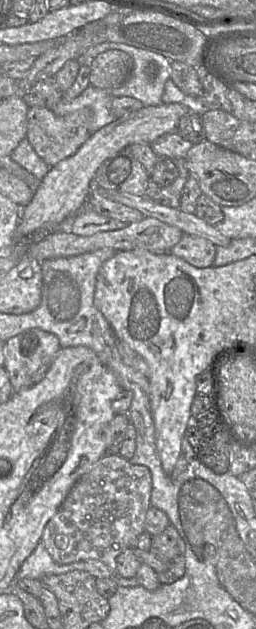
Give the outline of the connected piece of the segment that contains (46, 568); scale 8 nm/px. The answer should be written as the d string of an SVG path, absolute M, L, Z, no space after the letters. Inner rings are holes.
M40 541L35 550L26 558L17 572L17 579L41 580L46 575L64 574L74 570L85 570L85 561L73 562L70 564L56 563L44 543Z

